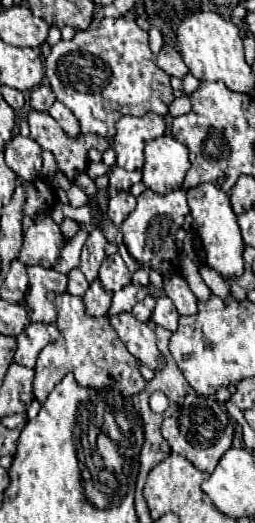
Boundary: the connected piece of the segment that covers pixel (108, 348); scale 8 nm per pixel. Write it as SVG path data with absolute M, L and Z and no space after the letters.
M51 295L57 305L57 329L61 331L59 339L47 345L35 365L35 379L33 379L33 395L39 403L53 391L53 387L65 377L65 373L73 373L79 385L91 389L117 389L123 397L133 397L145 387L145 379L139 373L137 359L125 349L125 343L117 337L113 327L109 325L107 317L87 317L83 299L65 295Z

